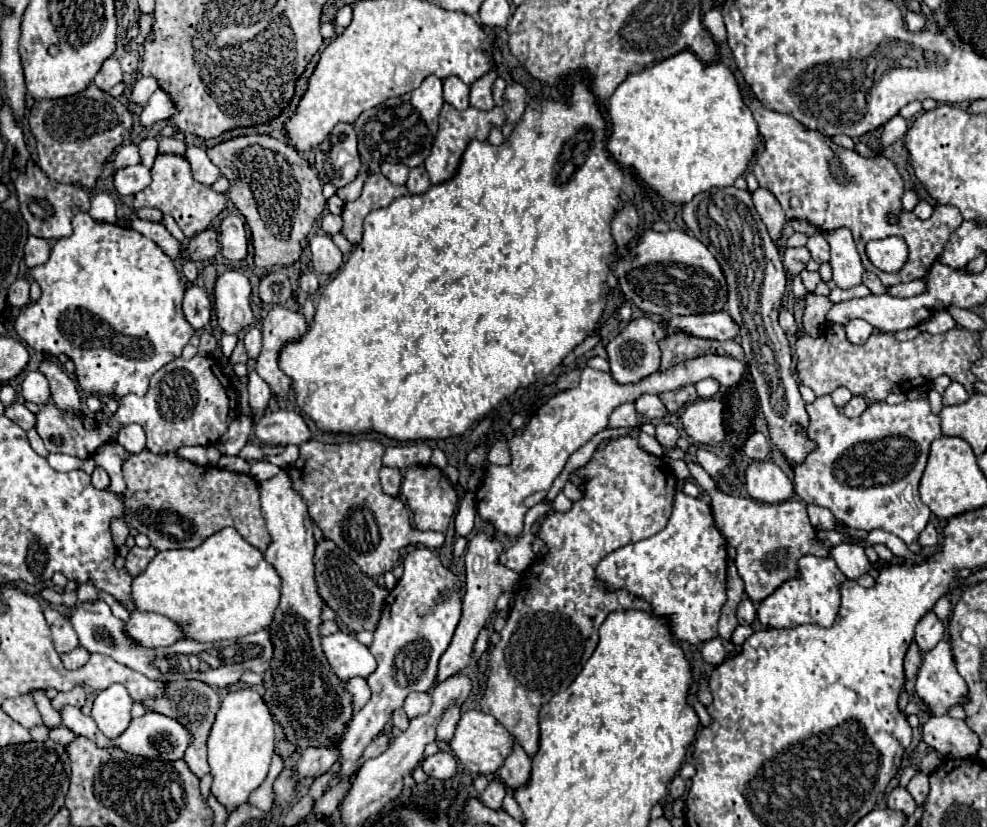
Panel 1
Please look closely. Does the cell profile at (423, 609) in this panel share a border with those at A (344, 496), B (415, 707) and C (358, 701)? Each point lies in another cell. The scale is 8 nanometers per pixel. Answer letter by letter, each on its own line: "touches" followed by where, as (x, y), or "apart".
A: touches (425, 547)
B: touches (414, 691)
C: touches (370, 695)

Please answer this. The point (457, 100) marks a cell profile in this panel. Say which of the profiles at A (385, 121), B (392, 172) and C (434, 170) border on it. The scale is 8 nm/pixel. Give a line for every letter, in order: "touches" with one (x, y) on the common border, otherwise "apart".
A: touches (442, 92)
B: apart
C: touches (455, 107)

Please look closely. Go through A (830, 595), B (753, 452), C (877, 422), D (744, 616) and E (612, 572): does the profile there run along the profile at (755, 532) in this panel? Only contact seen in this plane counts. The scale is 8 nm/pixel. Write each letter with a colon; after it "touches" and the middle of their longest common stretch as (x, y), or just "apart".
A: touches (793, 578)
B: apart
C: touches (801, 500)
D: touches (750, 599)
E: touches (715, 525)

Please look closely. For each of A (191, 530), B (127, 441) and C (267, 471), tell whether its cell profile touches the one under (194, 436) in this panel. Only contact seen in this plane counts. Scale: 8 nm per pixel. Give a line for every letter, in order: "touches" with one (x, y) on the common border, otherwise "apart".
A: touches (158, 453)
B: touches (141, 427)
C: apart

